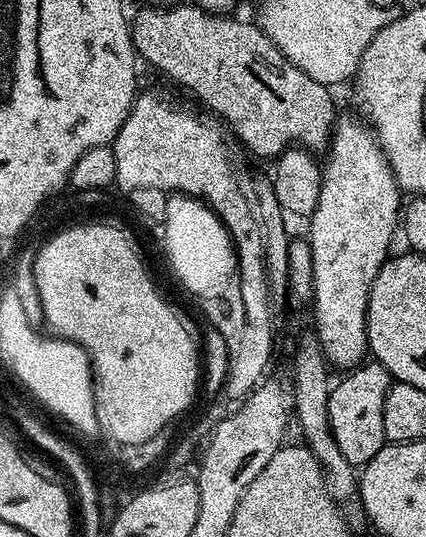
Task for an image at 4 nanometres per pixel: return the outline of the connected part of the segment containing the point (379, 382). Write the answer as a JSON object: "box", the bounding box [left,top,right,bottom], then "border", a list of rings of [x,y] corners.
{"box":[328,360,394,468],"border":[[[375,360],[365,361],[345,374],[348,375],[337,386],[335,383],[328,392],[330,428],[342,456],[346,456],[352,466],[363,468],[386,445],[384,405],[394,379],[388,369]]]}

